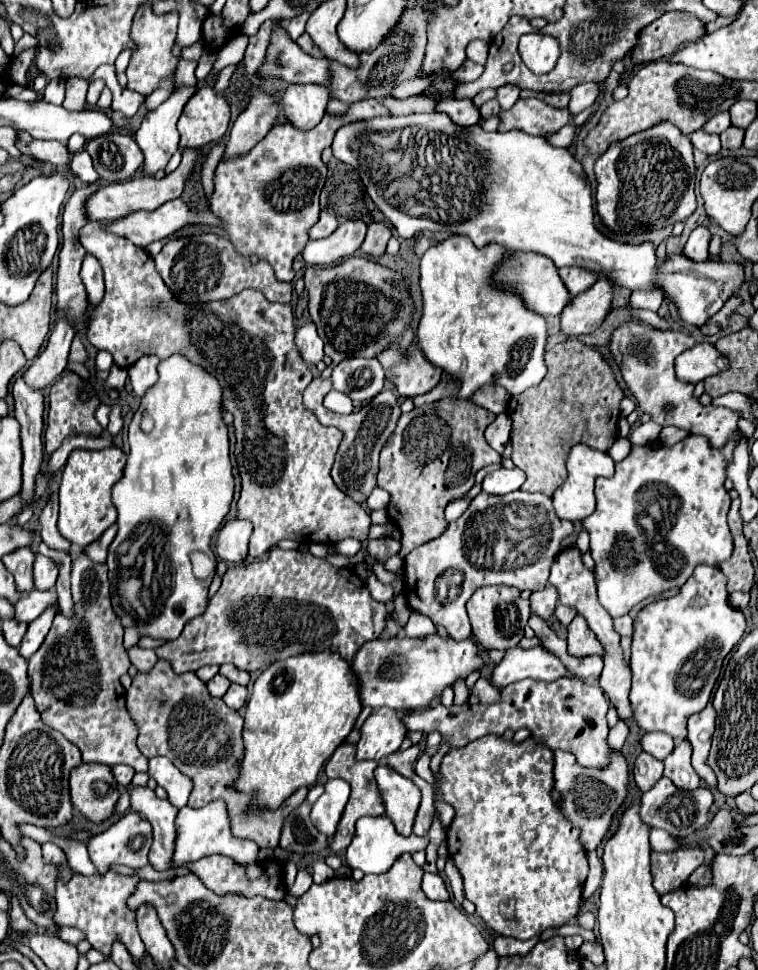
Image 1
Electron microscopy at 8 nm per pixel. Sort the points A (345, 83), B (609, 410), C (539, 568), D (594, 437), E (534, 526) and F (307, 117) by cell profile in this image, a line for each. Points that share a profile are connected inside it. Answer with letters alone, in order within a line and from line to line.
A
B D
C E
F

